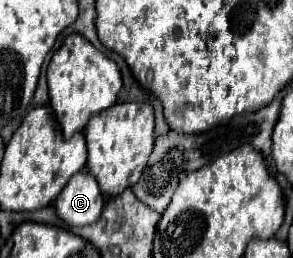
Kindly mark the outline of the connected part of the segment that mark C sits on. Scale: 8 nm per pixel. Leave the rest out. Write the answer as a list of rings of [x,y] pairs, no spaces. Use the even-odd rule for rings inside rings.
[[[80,170],[70,178],[64,190],[54,200],[56,214],[70,226],[86,226],[100,218],[104,196],[88,170]]]

